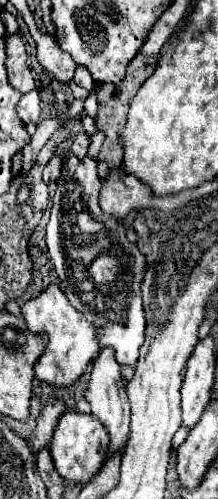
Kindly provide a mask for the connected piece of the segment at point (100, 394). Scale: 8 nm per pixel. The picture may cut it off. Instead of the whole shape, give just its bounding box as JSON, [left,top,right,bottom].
[85,349,129,457]

